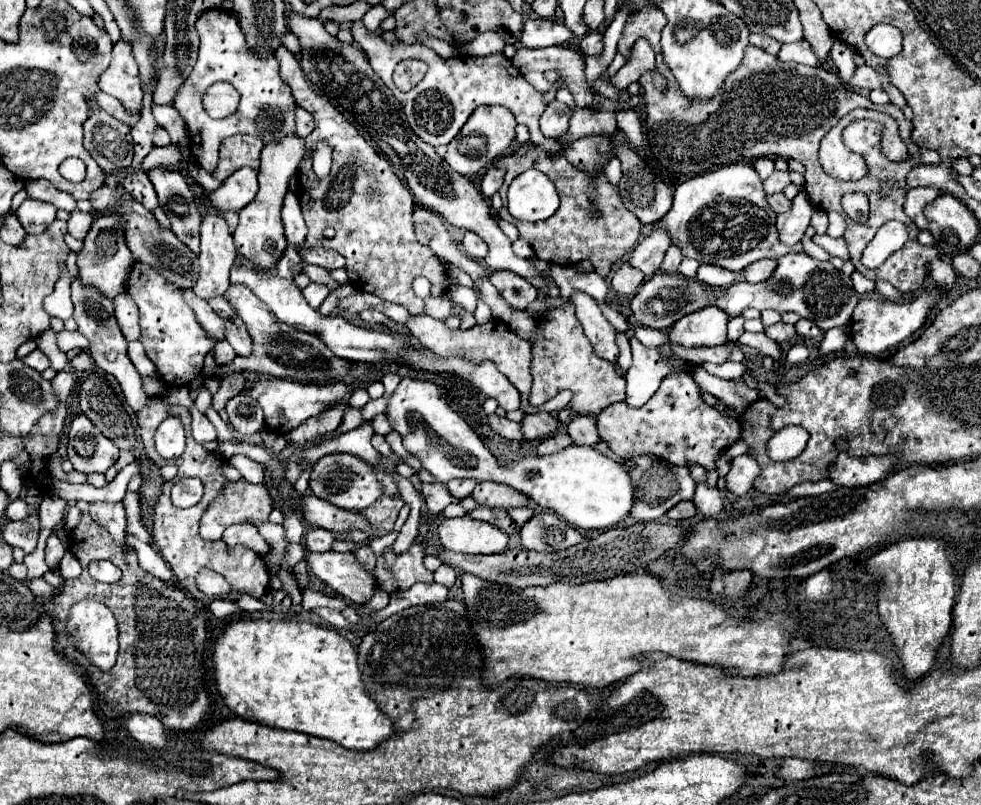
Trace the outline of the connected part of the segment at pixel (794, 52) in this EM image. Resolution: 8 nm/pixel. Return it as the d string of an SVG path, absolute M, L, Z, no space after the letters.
M801 39L797 43L789 43L789 45L783 45L779 55L777 55L779 61L793 61L793 63L803 63L803 65L809 65L809 67L817 67L819 65L819 59L817 55L813 53L811 45Z

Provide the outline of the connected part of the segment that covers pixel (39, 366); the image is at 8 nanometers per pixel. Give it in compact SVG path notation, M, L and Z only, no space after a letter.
M35 349L33 353L29 353L29 355L27 355L27 357L23 357L21 361L23 361L27 367L31 367L31 369L35 369L35 371L39 371L39 373L41 373L41 371L45 371L45 369L51 365L51 363L49 363L49 359L47 359L39 349Z

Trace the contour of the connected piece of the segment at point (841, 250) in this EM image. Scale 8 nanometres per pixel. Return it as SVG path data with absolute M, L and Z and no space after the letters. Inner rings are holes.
M815 235L812 240L821 245L825 251L829 251L833 257L841 257L841 259L849 259L849 251L847 251L847 243L843 237L839 239L831 239L829 235ZM815 237L818 239L815 239Z

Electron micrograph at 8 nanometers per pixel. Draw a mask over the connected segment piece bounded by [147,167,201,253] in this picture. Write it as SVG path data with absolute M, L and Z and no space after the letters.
M153 167L149 179L159 195L159 205L171 221L171 231L195 253L199 253L199 229L201 213L195 197L179 171L165 167Z

